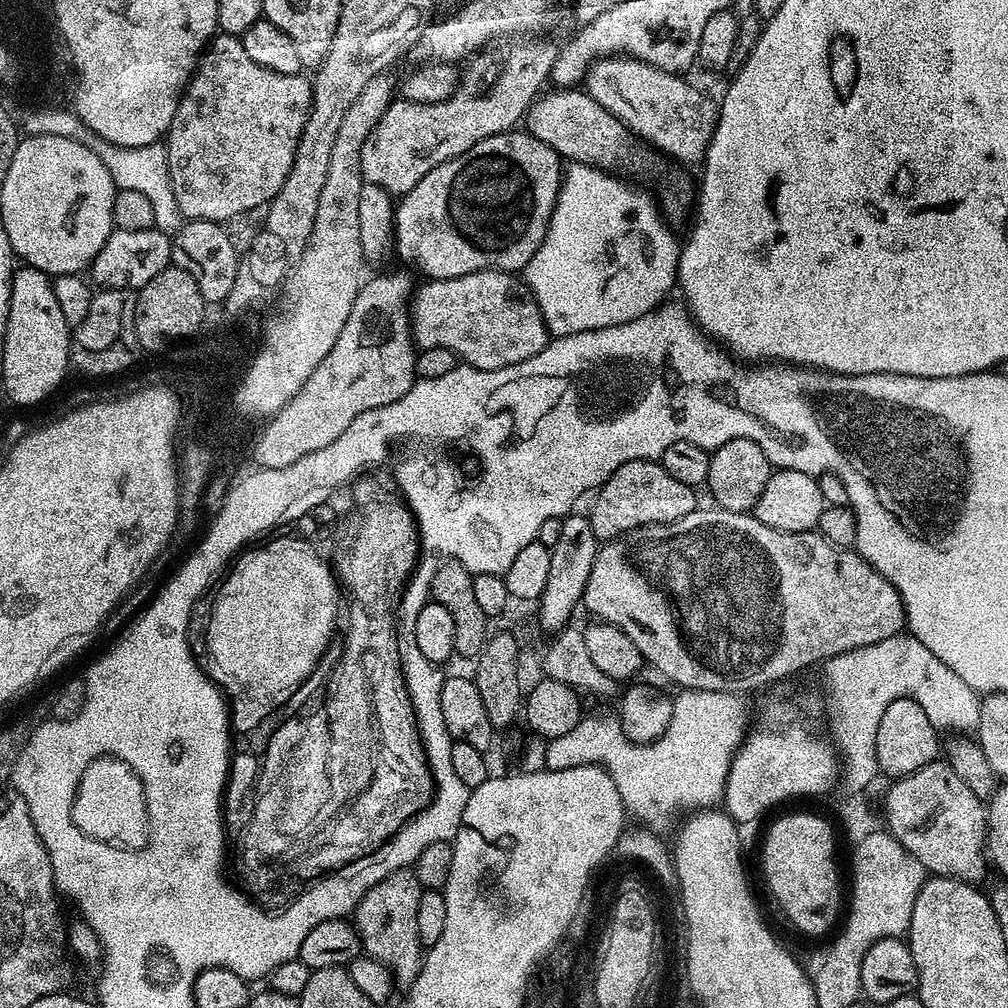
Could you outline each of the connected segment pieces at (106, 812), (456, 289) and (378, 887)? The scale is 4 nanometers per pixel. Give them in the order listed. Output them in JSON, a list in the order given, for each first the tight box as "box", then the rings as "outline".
[{"box":[72,756,150,851],"outline":[[[100,756],[83,771],[72,807],[74,824],[88,837],[115,843],[132,851],[148,842],[150,825],[144,787],[130,765],[116,756]]]},{"box":[410,268,550,370],"outline":[[[486,268],[482,272],[471,272],[465,276],[458,278],[450,278],[449,280],[428,280],[424,285],[415,289],[414,295],[410,301],[410,323],[412,325],[412,338],[417,349],[425,348],[445,348],[456,355],[457,361],[463,362],[467,367],[477,368],[478,370],[498,370],[506,366],[514,366],[518,362],[526,362],[530,358],[534,358],[534,354],[538,354],[543,350],[550,339],[548,327],[544,325],[544,319],[540,313],[540,308],[532,299],[531,292],[513,273],[498,272],[494,268]]]},{"box":[354,868,424,985],"outline":[[[399,868],[386,874],[382,882],[370,886],[354,913],[363,951],[387,966],[397,985],[413,984],[420,973],[422,945],[418,938],[418,898],[422,898],[424,891],[412,868]]]}]

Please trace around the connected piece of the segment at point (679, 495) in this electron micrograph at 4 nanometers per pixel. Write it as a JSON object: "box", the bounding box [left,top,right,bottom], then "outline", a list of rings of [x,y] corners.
{"box":[587,460,698,542],"outline":[[[635,460],[618,466],[608,481],[600,485],[591,497],[592,512],[587,513],[587,518],[592,523],[597,541],[607,542],[648,524],[669,524],[678,518],[686,518],[686,514],[698,507],[696,495],[697,489],[686,486],[686,482],[678,482],[678,478],[670,478],[659,462]]]}

